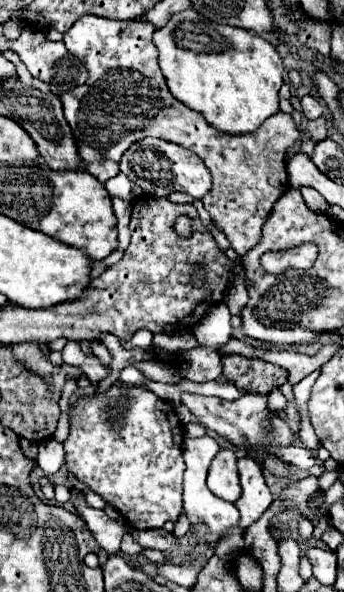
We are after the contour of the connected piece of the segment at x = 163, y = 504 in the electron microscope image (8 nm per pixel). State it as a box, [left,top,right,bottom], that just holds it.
[63,386,185,530]

